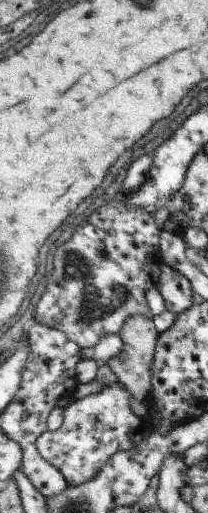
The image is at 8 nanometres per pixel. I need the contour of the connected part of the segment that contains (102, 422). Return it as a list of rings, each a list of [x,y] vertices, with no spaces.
[[[125,385],[103,387],[101,393],[87,395],[84,398],[69,403],[64,409],[63,425],[55,431],[47,430],[39,436],[37,447],[40,454],[55,467],[58,467],[61,474],[67,478],[68,486],[79,486],[85,484],[99,474],[101,469],[109,461],[112,453],[117,451],[134,449],[145,442],[150,430],[143,426],[141,417],[131,411],[131,407],[123,402],[130,397]]]

